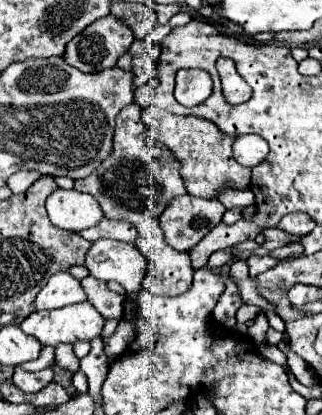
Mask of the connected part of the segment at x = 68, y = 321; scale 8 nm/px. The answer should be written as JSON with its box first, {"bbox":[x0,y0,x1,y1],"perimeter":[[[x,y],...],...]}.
{"bbox":[21,303,103,345],"perimeter":[[[75,303],[75,305],[67,305],[61,309],[53,309],[53,311],[35,311],[31,313],[27,319],[21,321],[21,329],[33,337],[37,337],[43,345],[59,345],[59,343],[77,343],[77,341],[91,341],[95,339],[101,331],[103,331],[103,315],[97,313],[97,309],[89,303]]]}

